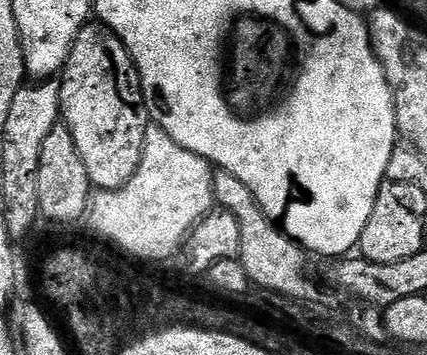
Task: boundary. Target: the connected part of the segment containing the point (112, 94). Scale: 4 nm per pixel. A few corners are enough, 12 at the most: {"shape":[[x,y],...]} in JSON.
{"shape":[[87,24],[61,121],[91,187],[140,168],[148,115],[128,48]]}

